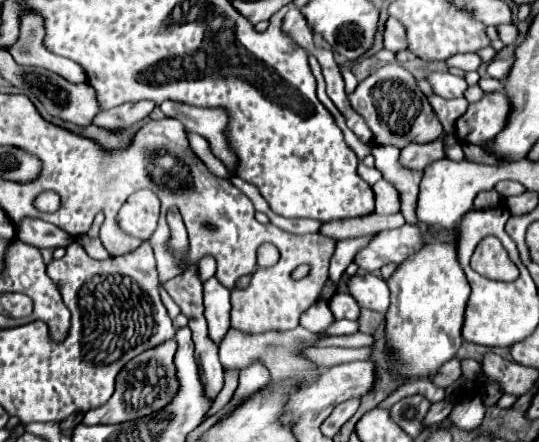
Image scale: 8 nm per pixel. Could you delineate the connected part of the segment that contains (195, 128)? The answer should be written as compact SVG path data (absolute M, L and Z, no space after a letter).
M164 101L160 105L166 117L180 119L188 131L200 133L210 141L212 153L230 169L236 167L236 153L226 139L226 127L230 123L230 115L224 107L192 107L178 101Z

